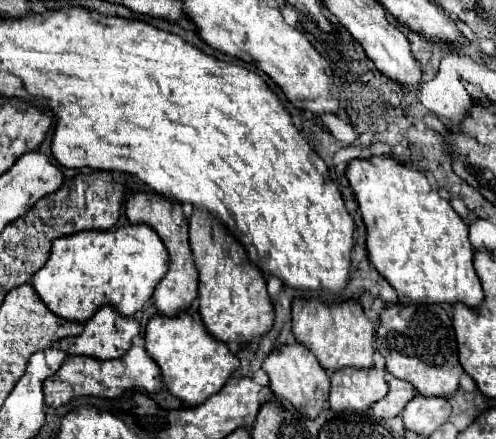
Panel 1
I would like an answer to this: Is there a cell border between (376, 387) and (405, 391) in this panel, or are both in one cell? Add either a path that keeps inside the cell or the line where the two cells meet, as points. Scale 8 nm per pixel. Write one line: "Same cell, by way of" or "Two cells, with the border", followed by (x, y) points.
Two cells, with the border (370, 412), (371, 407), (376, 402), (378, 402), (378, 400), (384, 398), (384, 396), (386, 396), (386, 394), (388, 393), (388, 383)

